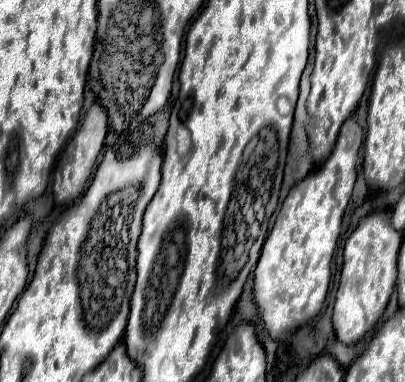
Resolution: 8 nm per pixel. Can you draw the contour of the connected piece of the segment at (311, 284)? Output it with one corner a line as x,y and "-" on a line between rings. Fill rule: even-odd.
351,116
345,120
327,162
291,188
277,214
275,226
263,244
261,258
253,272
253,300
261,310
265,330
273,340
279,340
285,332
307,324
323,308
331,282
331,258
339,240
343,212
349,204
357,178
355,164
361,142
363,130
355,122
355,116

